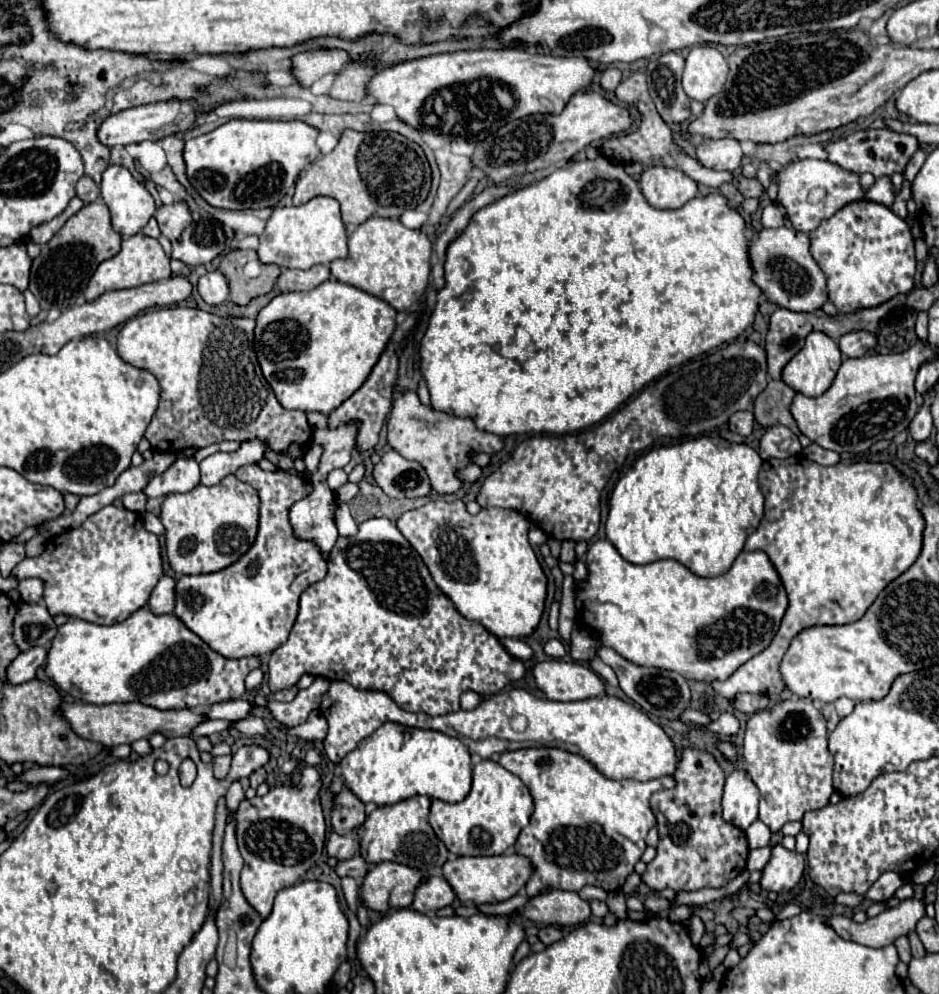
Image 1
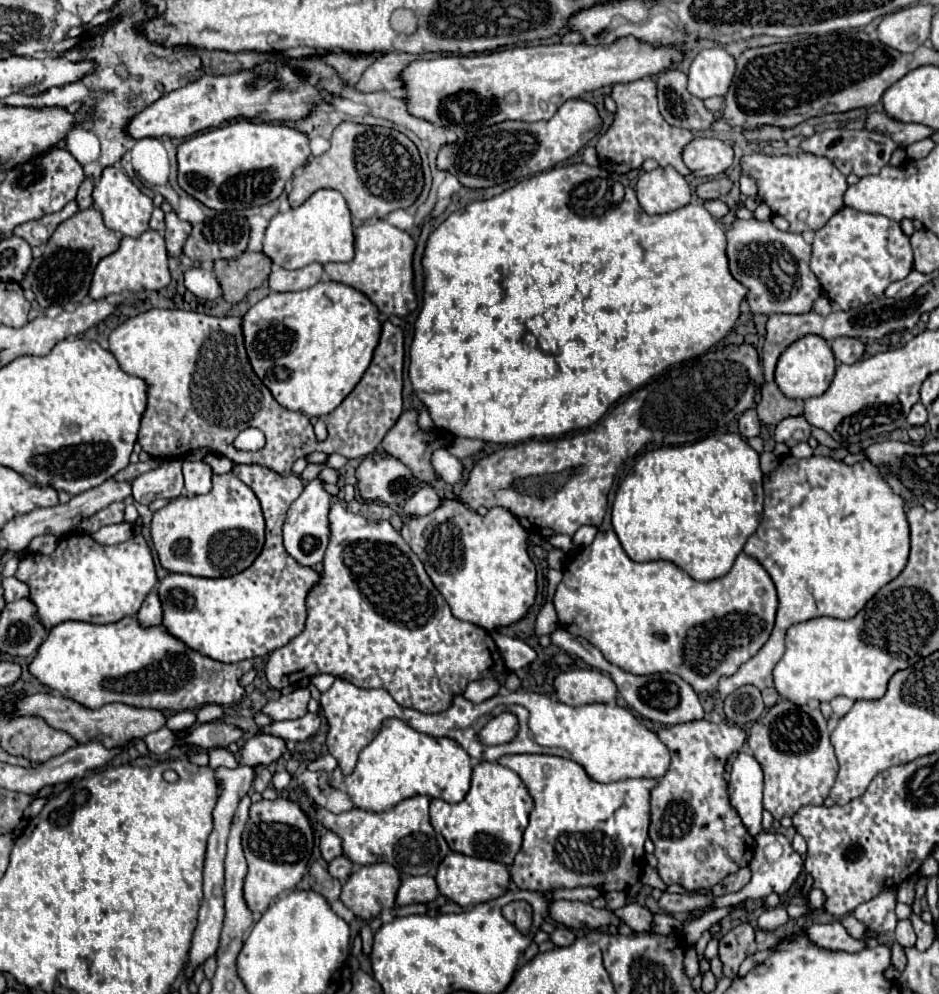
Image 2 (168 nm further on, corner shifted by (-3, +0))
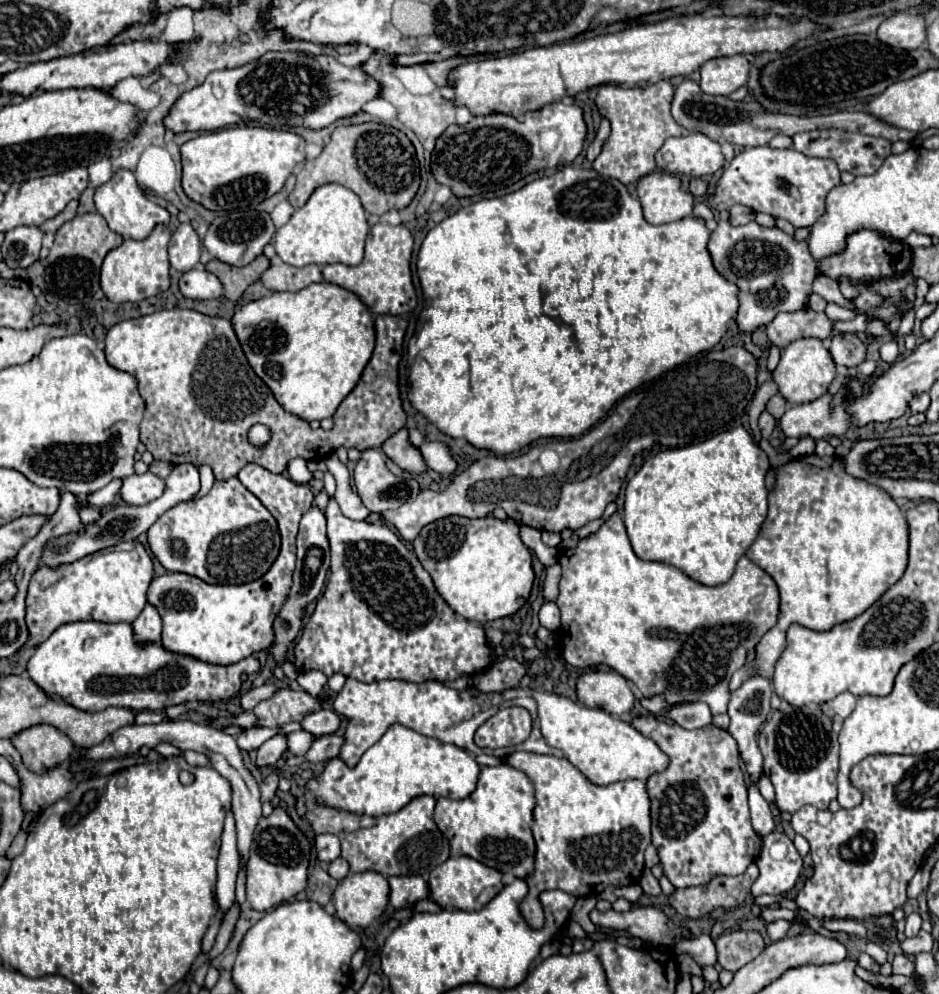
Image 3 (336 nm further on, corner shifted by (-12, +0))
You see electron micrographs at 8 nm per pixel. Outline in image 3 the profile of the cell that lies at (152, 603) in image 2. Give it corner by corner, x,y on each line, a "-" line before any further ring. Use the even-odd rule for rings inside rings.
146,604
142,614
132,622
132,632
134,632
134,640
138,646
150,644
150,642
160,642
162,620
160,620
160,614
156,614
154,606

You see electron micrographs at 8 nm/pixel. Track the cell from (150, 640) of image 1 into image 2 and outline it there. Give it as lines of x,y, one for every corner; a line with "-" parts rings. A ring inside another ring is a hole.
127,616
119,622
97,626
89,622
61,622
49,630
43,646
37,650
35,660
29,664
29,672
45,686
57,690
65,698
71,698
85,708
101,708
109,702
121,702
137,708
155,708
169,712
197,710
205,704
235,704
243,698
245,688
239,684
253,664
241,660
237,664
217,662
201,652
189,648
179,638
171,636
163,624
159,626
141,626
137,616

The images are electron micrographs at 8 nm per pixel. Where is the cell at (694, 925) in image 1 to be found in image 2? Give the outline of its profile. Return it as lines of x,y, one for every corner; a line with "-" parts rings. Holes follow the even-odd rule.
689,944
687,954
685,954
685,966
687,966
687,976
697,976
699,972
699,960
697,960
697,952
695,952
695,944

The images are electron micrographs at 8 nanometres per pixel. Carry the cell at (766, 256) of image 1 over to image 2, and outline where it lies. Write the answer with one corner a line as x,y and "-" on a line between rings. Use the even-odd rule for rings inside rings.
735,220
727,230
727,256
731,274
749,288
747,302
755,314
805,314
821,296
821,284
809,268
811,244
801,234
779,230
773,222

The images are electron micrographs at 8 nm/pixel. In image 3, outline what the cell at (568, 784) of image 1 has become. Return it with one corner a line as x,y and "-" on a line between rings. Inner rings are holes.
514,752
506,762
524,772
536,788
532,824
536,840
536,872
528,878
530,890
542,892
562,888
572,896
590,896
600,894
612,884
628,886
640,880
644,870
644,850
650,844
650,798
642,780
596,786
566,758
532,752

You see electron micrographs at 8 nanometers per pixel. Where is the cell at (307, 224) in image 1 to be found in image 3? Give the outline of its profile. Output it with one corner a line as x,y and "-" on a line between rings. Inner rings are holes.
322,184
312,192
308,202
298,208
292,218
276,232
274,248
276,254
292,266
326,266
336,262
356,266
362,262
368,230
370,226
366,222
366,212
354,192
340,184

